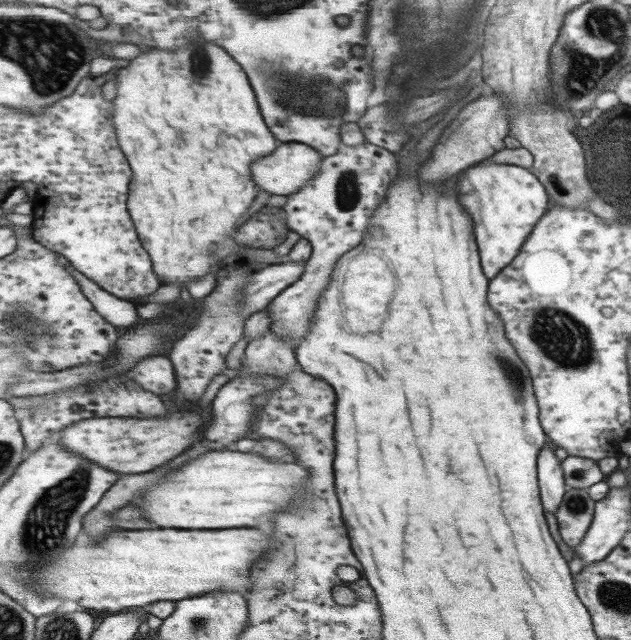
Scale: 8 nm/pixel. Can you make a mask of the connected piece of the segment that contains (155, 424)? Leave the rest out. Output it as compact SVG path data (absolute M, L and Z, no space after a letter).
M187 410L171 412L169 418L91 418L63 430L61 442L67 450L105 466L107 470L143 474L171 462L191 448L193 442L199 440L199 424L205 426L203 414Z

